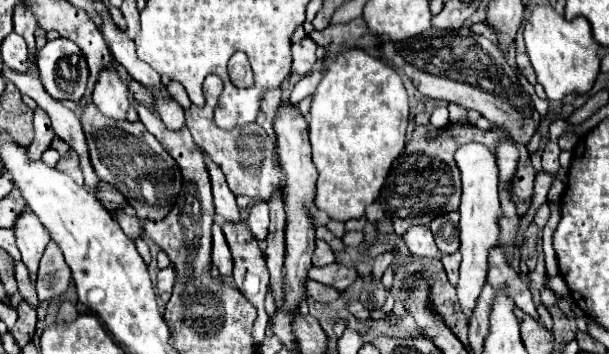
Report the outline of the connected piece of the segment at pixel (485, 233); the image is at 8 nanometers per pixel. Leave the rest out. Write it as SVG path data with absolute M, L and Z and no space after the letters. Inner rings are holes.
M464 144L456 150L456 164L462 172L462 202L460 202L460 252L462 252L462 264L460 264L460 280L458 280L458 302L466 318L472 318L472 310L476 306L476 300L486 284L488 276L488 254L492 248L500 246L500 216L502 206L498 198L498 168L494 154L484 144Z

